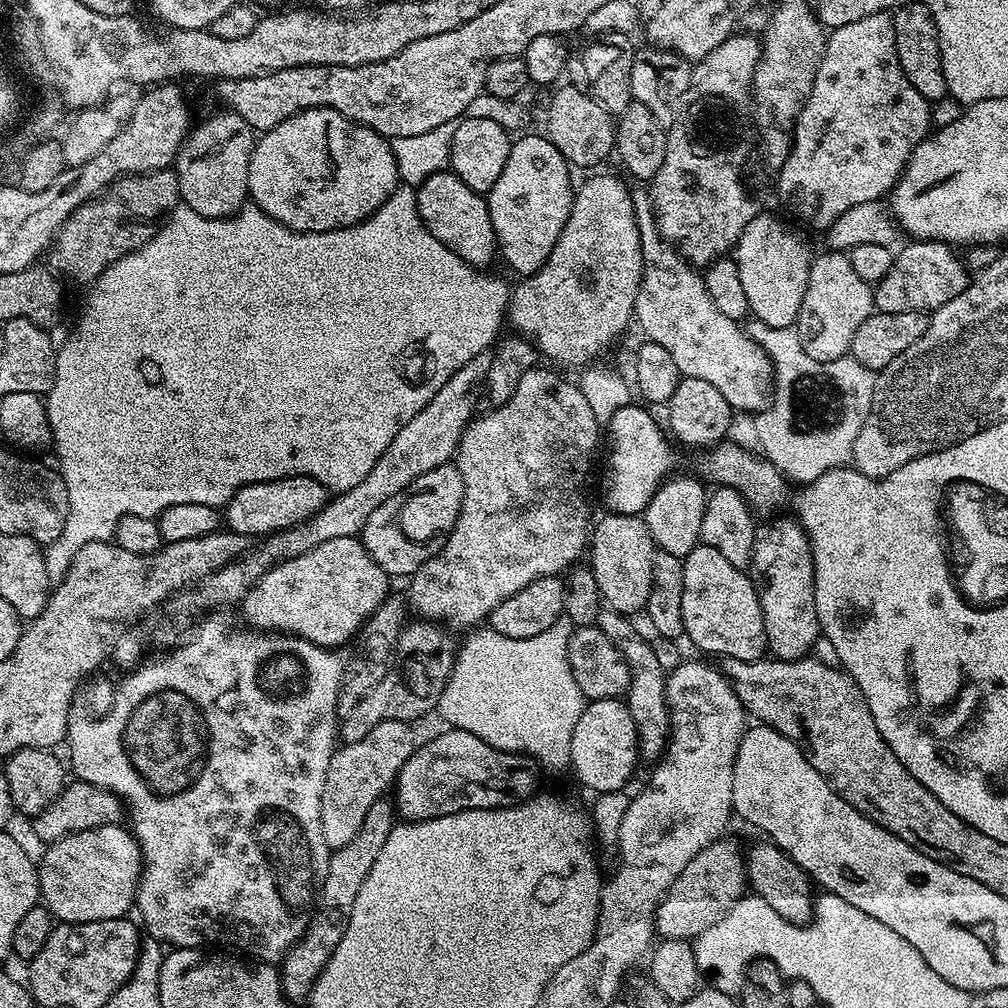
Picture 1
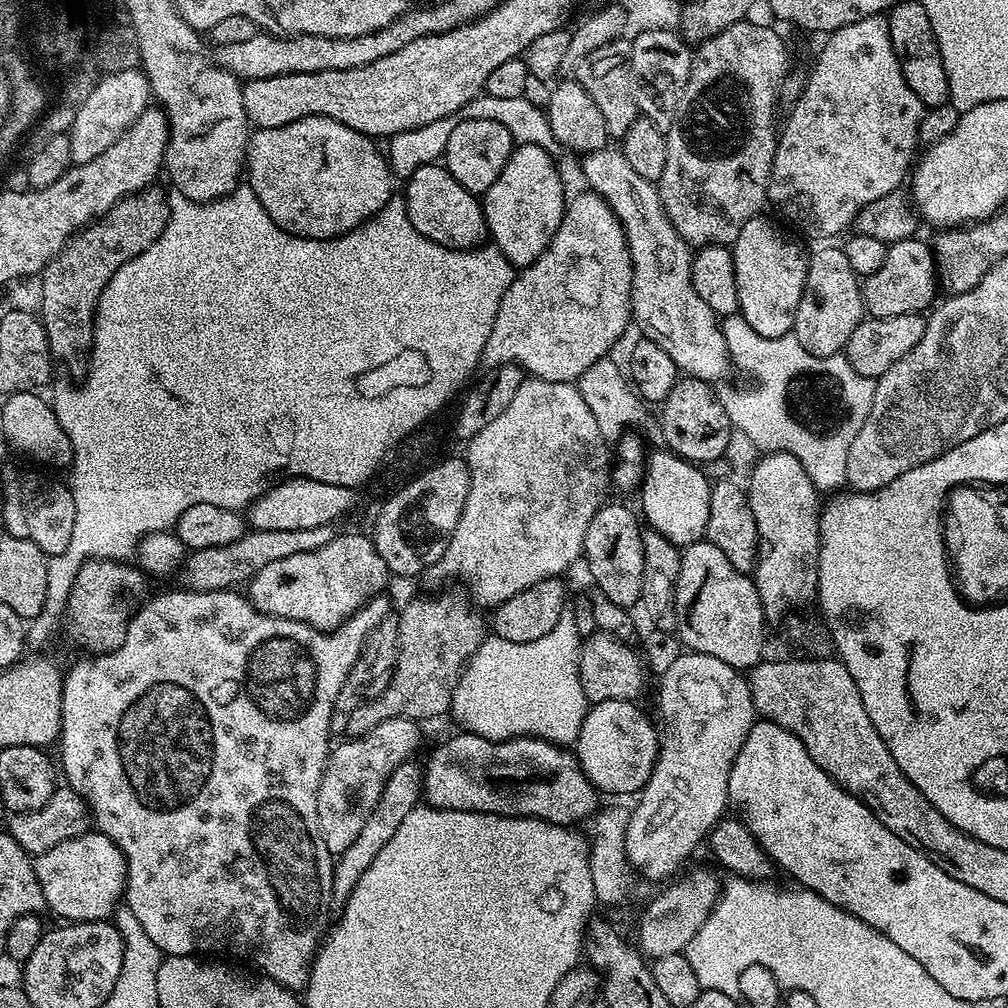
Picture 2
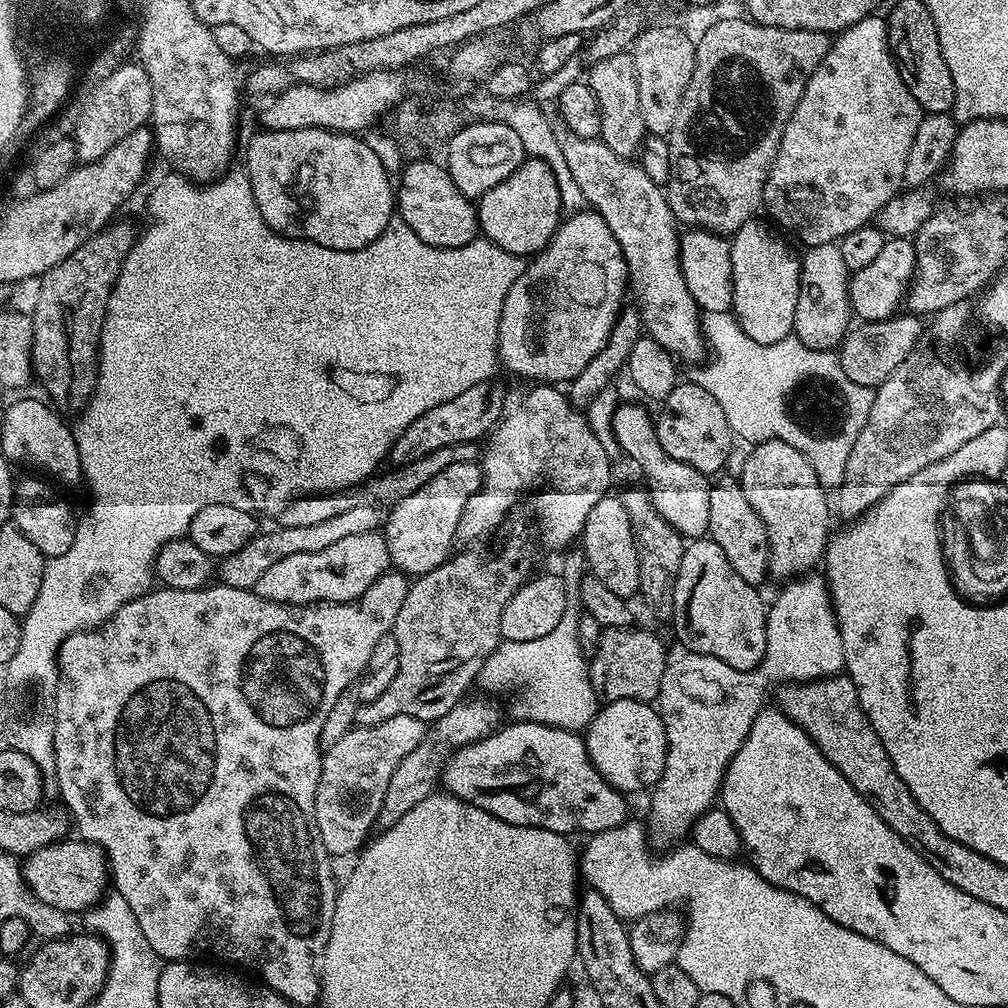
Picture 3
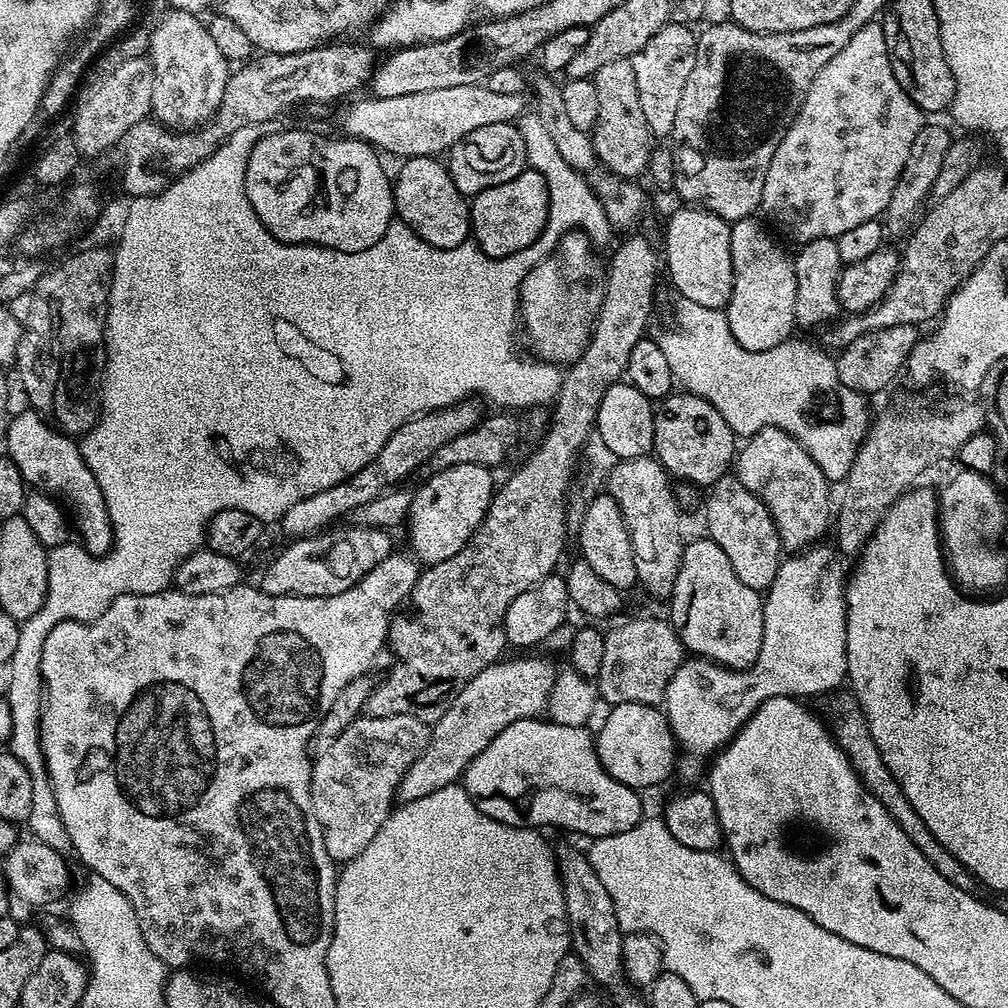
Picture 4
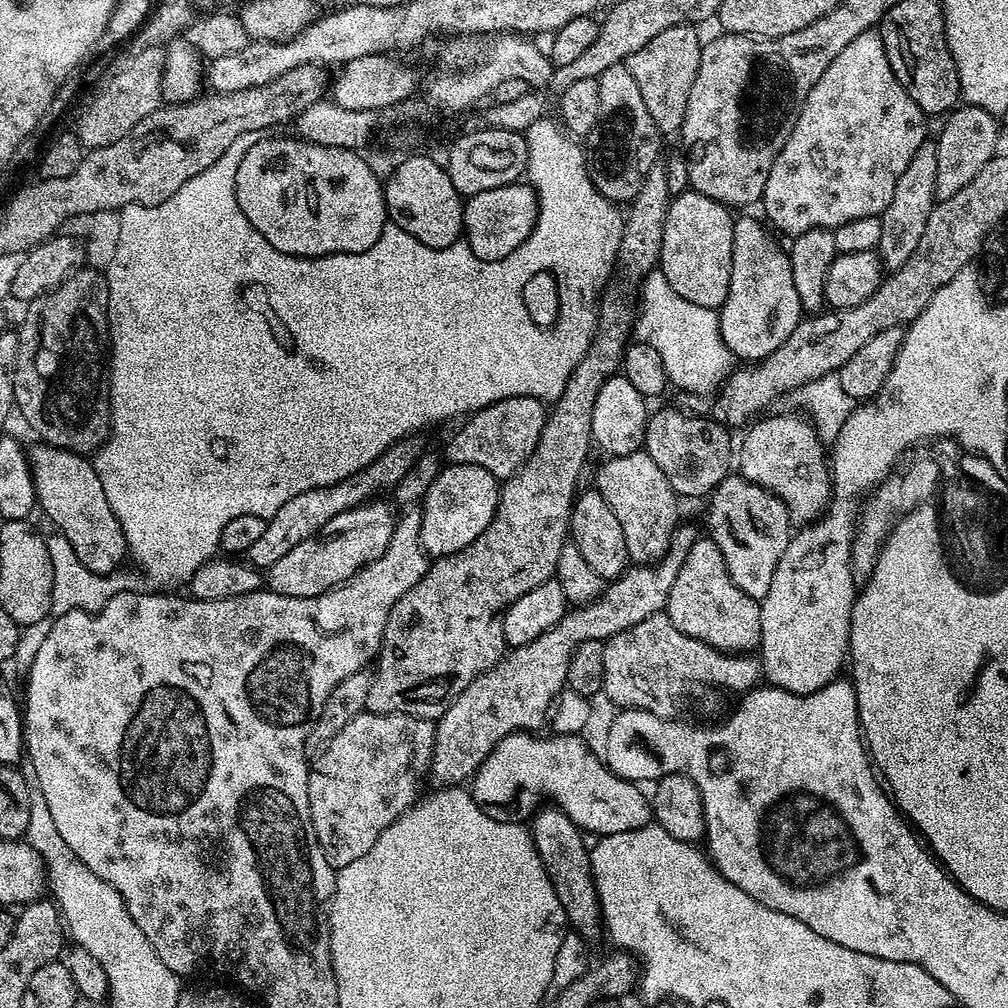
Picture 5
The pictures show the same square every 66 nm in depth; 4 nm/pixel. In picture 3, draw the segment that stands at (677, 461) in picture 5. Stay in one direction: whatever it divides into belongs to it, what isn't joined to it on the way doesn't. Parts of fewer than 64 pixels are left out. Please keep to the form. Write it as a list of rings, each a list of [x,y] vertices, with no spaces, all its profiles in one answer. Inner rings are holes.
[[[677,382],[662,401],[661,408],[664,409],[655,417],[655,425],[658,440],[666,453],[705,474],[722,471],[724,463],[732,456],[734,437],[726,414],[722,414],[722,406],[718,406],[718,398],[694,382]]]

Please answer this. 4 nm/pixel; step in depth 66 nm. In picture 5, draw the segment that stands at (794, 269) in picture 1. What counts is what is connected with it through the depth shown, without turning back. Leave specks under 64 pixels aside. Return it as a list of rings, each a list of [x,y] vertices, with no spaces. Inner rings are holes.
[[[752,216],[735,221],[730,294],[726,294],[726,302],[718,309],[722,338],[733,357],[741,356],[744,362],[764,360],[802,324],[788,253],[783,247],[780,249],[777,237],[761,224]]]

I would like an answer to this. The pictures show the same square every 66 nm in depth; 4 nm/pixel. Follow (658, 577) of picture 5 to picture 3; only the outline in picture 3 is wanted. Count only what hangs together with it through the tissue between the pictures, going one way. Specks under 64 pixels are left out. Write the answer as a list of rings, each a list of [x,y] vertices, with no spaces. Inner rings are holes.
[[[465,698],[458,701],[454,710],[442,714],[442,718],[431,721],[422,742],[418,742],[418,746],[414,746],[414,750],[410,750],[410,754],[406,754],[402,762],[398,762],[398,770],[394,770],[390,786],[386,786],[386,798],[382,798],[382,810],[376,819],[376,828],[383,830],[394,826],[394,822],[401,820],[402,814],[414,810],[418,802],[433,795],[441,783],[448,760],[456,750],[462,746],[476,744],[482,738],[492,735],[501,723],[499,720],[500,712],[490,701]]]

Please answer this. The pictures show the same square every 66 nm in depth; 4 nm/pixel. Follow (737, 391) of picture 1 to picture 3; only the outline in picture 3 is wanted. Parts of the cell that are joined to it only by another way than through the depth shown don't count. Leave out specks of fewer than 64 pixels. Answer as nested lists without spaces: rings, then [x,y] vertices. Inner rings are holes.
[[[559,118],[552,120],[552,129],[558,146],[562,146],[562,158],[566,158],[566,167],[574,177],[574,182],[578,182],[578,190],[582,190],[585,205],[600,213],[606,226],[610,226],[610,234],[614,234],[614,238],[620,243],[620,249],[624,251],[624,260],[628,264],[628,278],[634,288],[636,284],[636,296],[640,299],[638,307],[643,331],[654,337],[667,352],[681,361],[703,361],[706,356],[706,345],[702,320],[698,315],[694,298],[690,298],[690,290],[686,290],[686,280],[682,278],[680,266],[682,232],[678,227],[676,216],[668,205],[665,189],[652,182],[639,163],[614,154],[599,138],[582,138],[574,134],[574,130],[570,130],[570,126],[566,126],[566,122]]]

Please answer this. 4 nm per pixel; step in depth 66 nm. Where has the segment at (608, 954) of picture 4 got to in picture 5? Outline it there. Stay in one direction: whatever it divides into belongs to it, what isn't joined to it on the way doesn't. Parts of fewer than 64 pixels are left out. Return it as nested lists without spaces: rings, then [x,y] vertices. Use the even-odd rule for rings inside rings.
[[[548,806],[545,812],[537,811],[530,821],[530,831],[534,846],[542,858],[542,866],[554,886],[554,894],[558,894],[558,902],[562,902],[565,921],[570,925],[571,931],[577,932],[589,942],[595,941],[595,936],[602,932],[602,911],[592,873],[592,854],[589,845],[584,845],[585,833],[566,813],[555,806]]]

